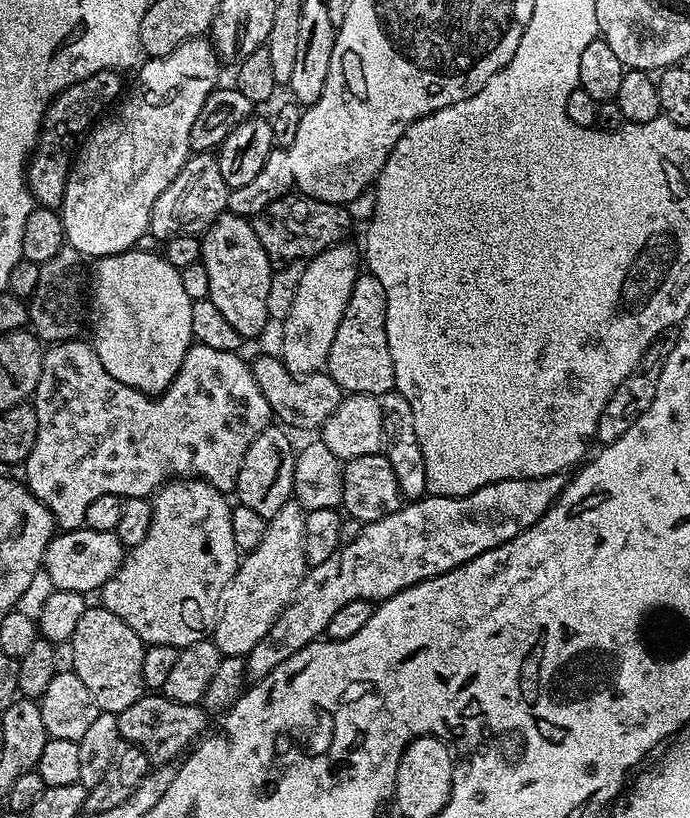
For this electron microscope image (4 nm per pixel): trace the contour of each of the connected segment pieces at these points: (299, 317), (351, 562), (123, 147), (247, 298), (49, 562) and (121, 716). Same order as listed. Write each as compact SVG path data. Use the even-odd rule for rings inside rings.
M348 242L322 250L305 263L302 282L298 282L298 294L294 294L294 306L290 306L290 314L286 314L282 322L284 333L280 336L278 349L280 359L292 375L303 378L327 365L334 334L338 334L338 322L342 322L350 290L354 290L358 275L356 267L361 264L361 253L357 249L355 252Z
M555 472L533 480L499 480L465 496L425 494L418 500L405 503L400 511L386 514L386 518L378 518L363 525L353 542L341 545L334 555L325 562L313 565L305 573L294 598L275 620L266 638L248 652L246 663L249 677L253 681L261 680L263 676L270 674L270 670L274 670L274 666L319 639L327 631L335 611L340 610L346 603L360 599L373 602L388 600L402 590L413 588L418 582L429 580L438 574L446 574L478 558L478 554L486 554L486 550L494 550L510 542L510 538L534 526L534 522L538 522L542 514L546 514L546 510L562 494L568 481L569 477L564 472Z
M208 38L187 40L178 46L178 50L145 59L139 65L140 77L133 82L128 97L126 92L119 101L120 109L105 124L97 123L91 129L89 140L81 148L79 145L69 167L64 202L58 209L64 224L64 239L69 247L84 258L116 256L135 249L140 237L148 231L150 210L154 210L158 194L178 178L178 170L182 170L192 152L190 126L194 126L202 102L206 102L208 95L221 83L219 66L212 41Z
M224 211L202 233L200 263L206 266L206 275L210 278L208 299L218 306L218 311L229 320L234 330L238 330L242 338L256 336L270 324L266 297L270 291L274 264L268 259L262 242L258 242L258 234L254 234L251 219Z
M81 526L72 532L53 535L44 555L42 571L50 576L55 590L91 594L103 588L105 582L119 570L125 555L124 543L117 538L115 532L99 532Z
M145 694L138 702L126 706L126 710L117 712L116 721L121 741L136 744L153 765L159 766L171 764L177 759L176 755L187 753L193 741L205 735L204 727L210 723L210 717L200 704L174 702L163 694Z

